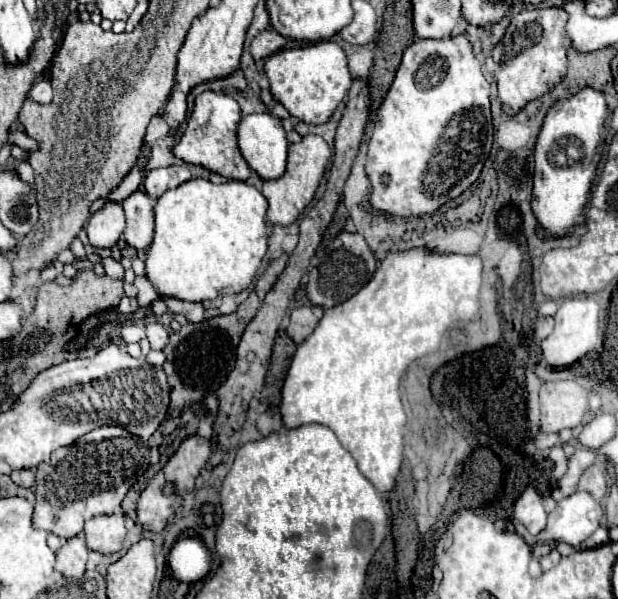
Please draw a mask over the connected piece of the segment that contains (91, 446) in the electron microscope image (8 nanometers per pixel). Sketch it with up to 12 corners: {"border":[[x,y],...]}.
{"border":[[120,426],[38,466],[34,526],[66,540],[114,514],[148,466]]}

